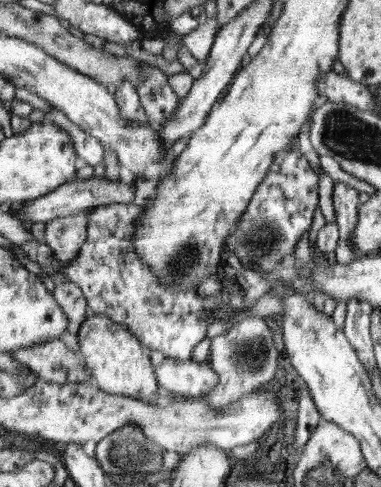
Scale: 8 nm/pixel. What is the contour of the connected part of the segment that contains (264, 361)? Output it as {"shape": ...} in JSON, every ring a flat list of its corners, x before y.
{"shape":[[248,317,211,339,208,362,218,374,218,385,202,399,210,408,222,408,251,394,274,377,278,369,278,351,274,347,268,325,260,317]]}

